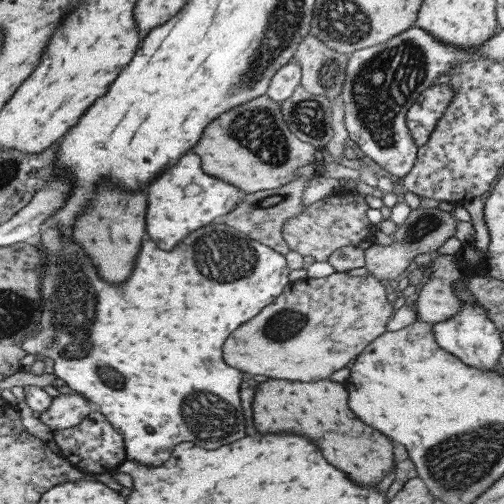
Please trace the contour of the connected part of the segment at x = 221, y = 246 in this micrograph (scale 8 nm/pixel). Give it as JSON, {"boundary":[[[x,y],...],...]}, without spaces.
{"boundary":[[[217,221],[193,230],[170,252],[158,250],[152,240],[144,240],[130,278],[122,284],[110,284],[100,280],[88,254],[74,242],[69,231],[62,234],[56,225],[44,226],[38,247],[45,252],[46,260],[40,282],[44,314],[38,328],[21,342],[21,347],[27,354],[46,359],[54,376],[96,406],[124,437],[128,460],[160,466],[177,444],[194,442],[214,450],[246,436],[240,408],[242,374],[230,374],[232,368],[224,364],[220,348],[242,322],[256,316],[291,283],[284,254]]]}

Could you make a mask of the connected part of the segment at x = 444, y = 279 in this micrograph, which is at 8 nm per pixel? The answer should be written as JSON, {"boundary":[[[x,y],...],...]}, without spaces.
{"boundary":[[[440,254],[436,257],[434,270],[416,299],[415,320],[438,324],[453,317],[461,307],[461,300],[452,291],[452,285],[464,275],[464,269],[454,256]]]}

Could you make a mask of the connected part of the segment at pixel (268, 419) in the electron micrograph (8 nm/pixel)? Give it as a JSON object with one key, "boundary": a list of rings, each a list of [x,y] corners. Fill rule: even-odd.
{"boundary":[[[266,380],[258,384],[254,394],[254,426],[262,434],[298,432],[308,436],[324,454],[324,458],[338,470],[346,472],[354,482],[376,486],[388,470],[394,470],[392,444],[372,426],[358,420],[348,408],[348,392],[342,384],[332,380],[320,382],[286,382]],[[300,418],[300,420],[296,420]]]}

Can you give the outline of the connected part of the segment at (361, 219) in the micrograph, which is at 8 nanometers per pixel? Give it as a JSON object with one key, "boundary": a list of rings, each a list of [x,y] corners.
{"boundary":[[[330,193],[319,201],[307,205],[304,213],[294,217],[283,226],[283,237],[289,250],[302,256],[312,256],[315,262],[327,262],[328,257],[342,246],[357,246],[360,242],[371,240],[373,226],[366,217],[368,206],[358,206],[356,200]]]}

